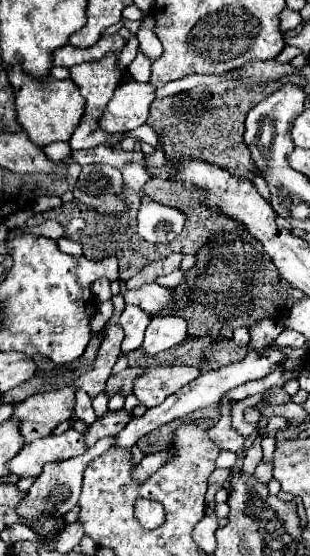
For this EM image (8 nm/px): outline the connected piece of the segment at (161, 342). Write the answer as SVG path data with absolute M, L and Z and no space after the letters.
M164 315L154 317L146 329L142 351L146 355L156 355L160 351L166 351L186 339L186 321L176 315Z

